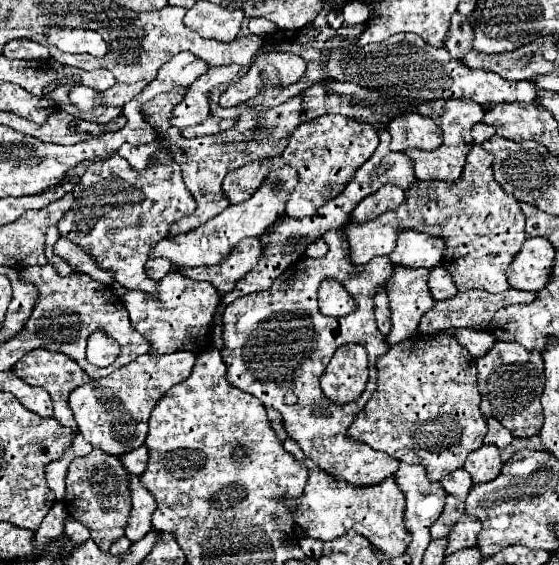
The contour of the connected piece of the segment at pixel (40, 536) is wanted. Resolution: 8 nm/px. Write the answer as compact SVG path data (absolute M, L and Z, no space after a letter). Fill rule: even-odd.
M57 501L57 503L53 505L53 509L47 513L47 517L43 519L41 527L37 529L37 533L35 533L35 545L41 549L47 541L51 541L51 539L63 535L65 519L67 519L67 517L69 517L69 515L67 515L63 503Z

